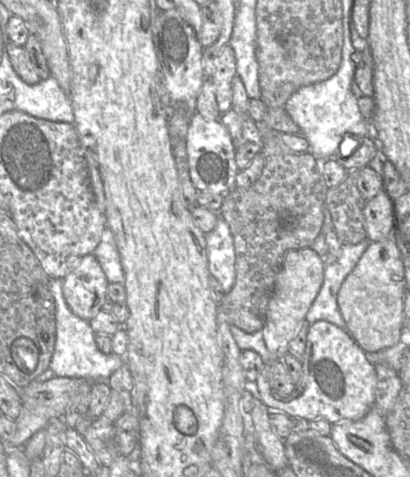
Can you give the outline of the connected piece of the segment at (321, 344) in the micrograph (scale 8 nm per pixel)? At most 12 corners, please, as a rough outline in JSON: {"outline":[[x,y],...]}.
{"outline":[[309,326],[303,376],[263,404],[331,424],[374,406],[377,374],[346,329]]}

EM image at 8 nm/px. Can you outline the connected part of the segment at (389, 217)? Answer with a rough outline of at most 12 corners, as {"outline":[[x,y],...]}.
{"outline":[[384,190],[367,200],[367,240],[394,237],[394,203]]}

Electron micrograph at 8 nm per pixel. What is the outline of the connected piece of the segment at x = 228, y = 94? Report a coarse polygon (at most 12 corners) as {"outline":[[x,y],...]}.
{"outline":[[228,43],[211,76],[221,113],[232,109],[235,54]]}

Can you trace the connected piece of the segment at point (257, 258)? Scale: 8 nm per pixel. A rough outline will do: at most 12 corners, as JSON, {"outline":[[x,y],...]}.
{"outline":[[259,123],[264,167],[224,195],[236,280],[219,308],[262,330],[290,250],[321,233],[321,161]]}

